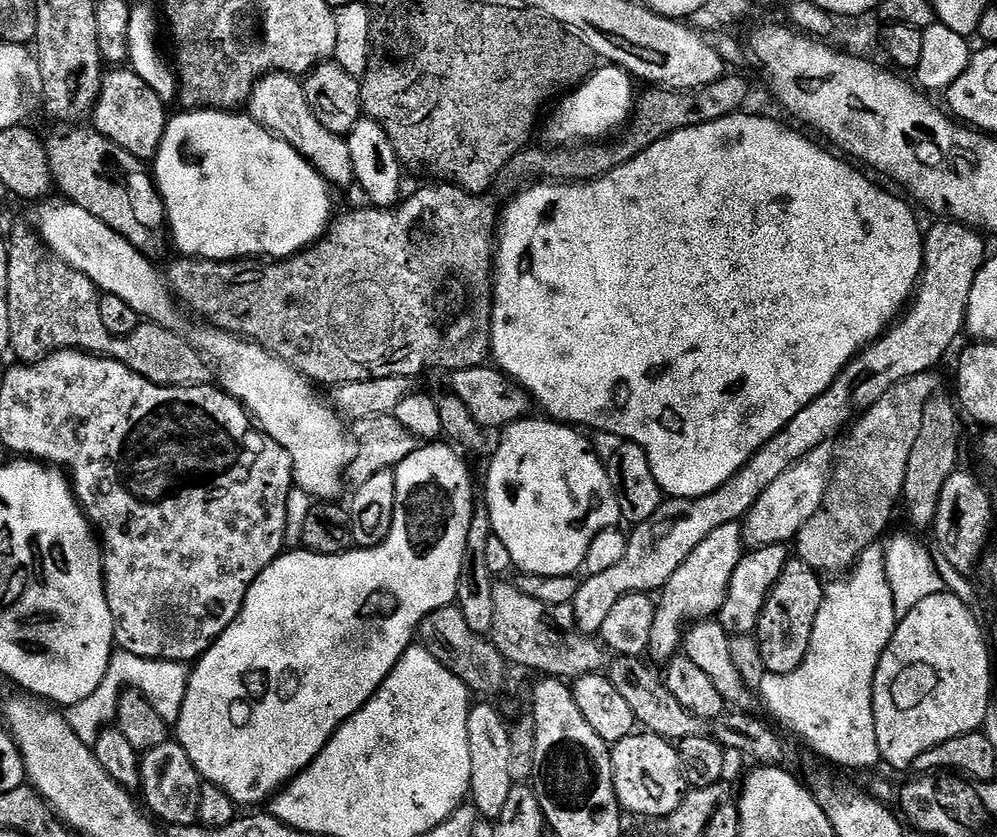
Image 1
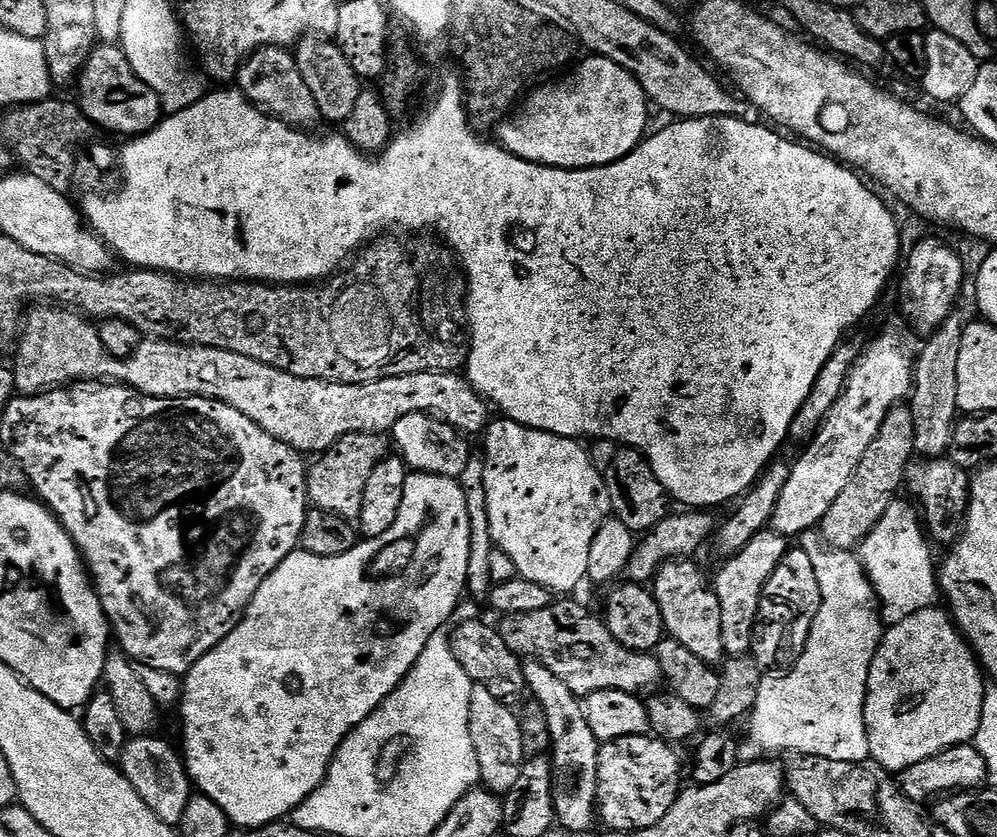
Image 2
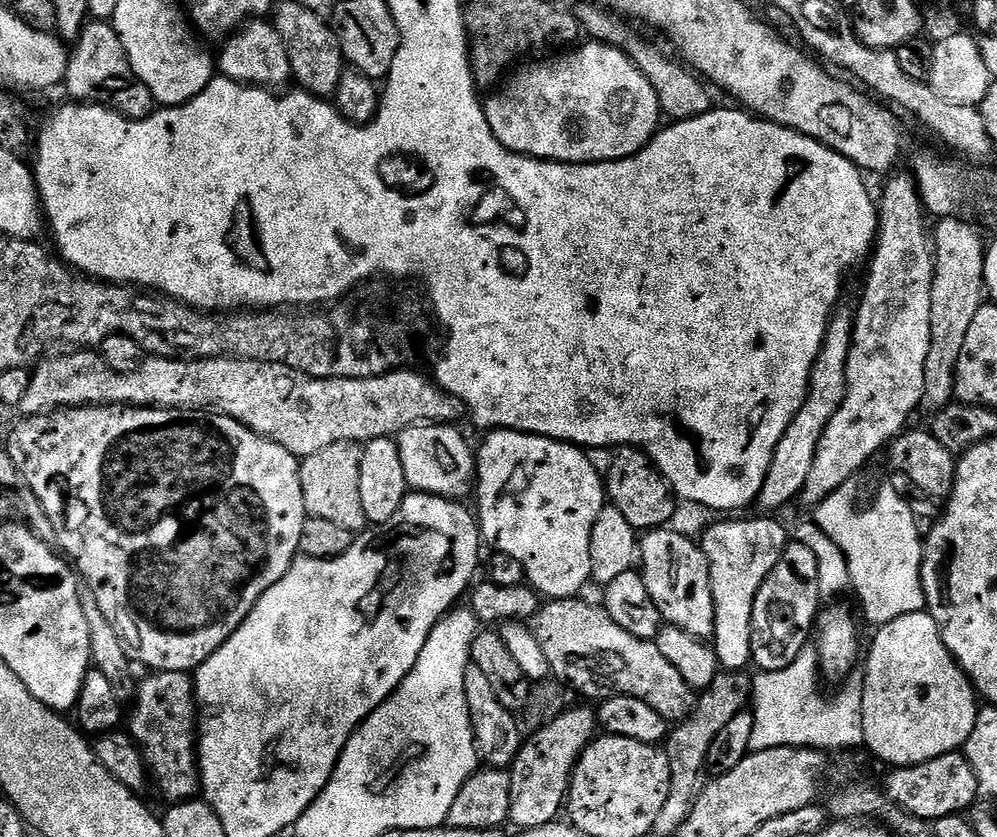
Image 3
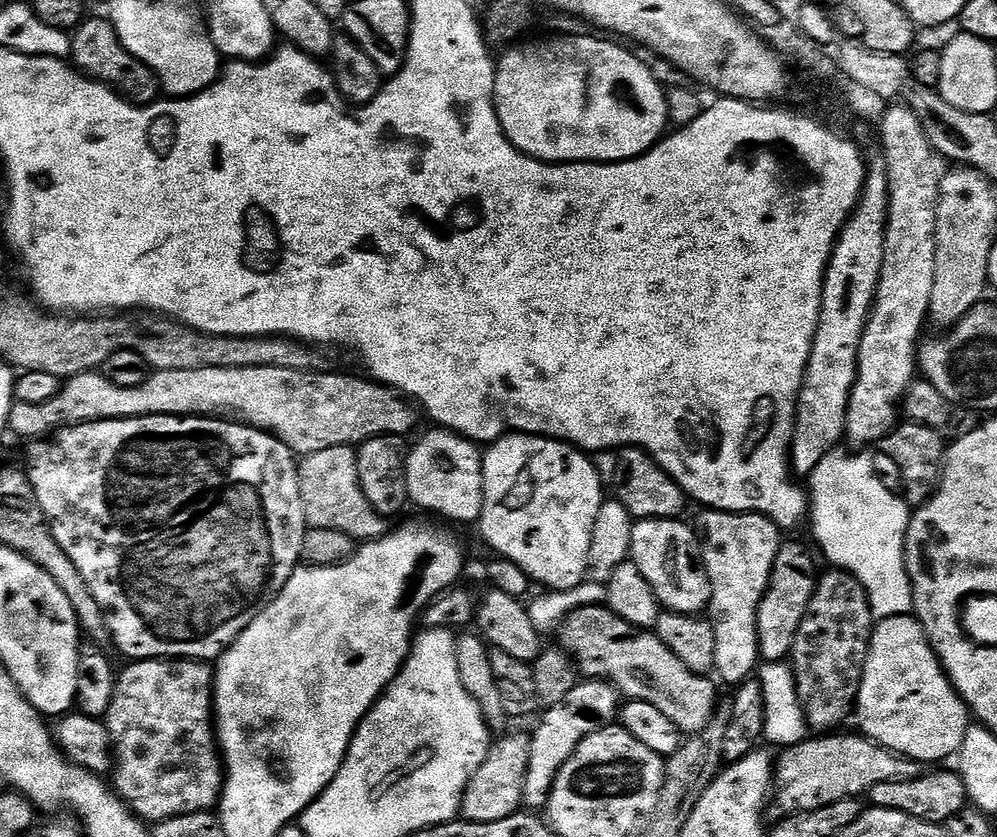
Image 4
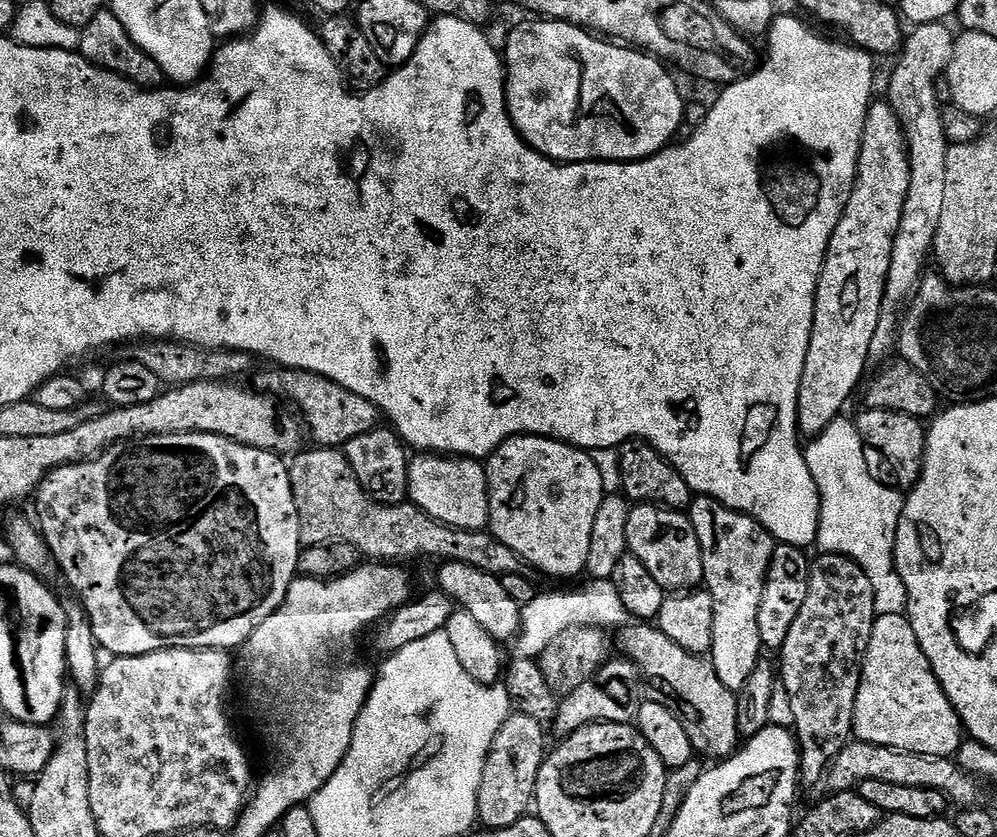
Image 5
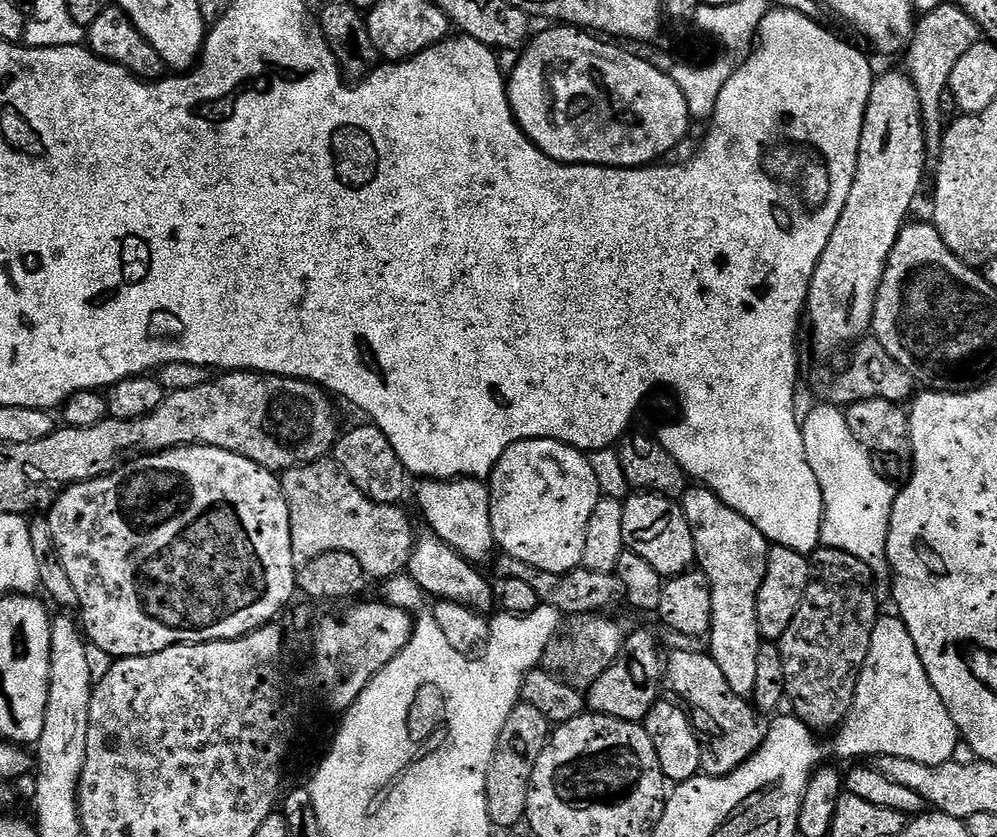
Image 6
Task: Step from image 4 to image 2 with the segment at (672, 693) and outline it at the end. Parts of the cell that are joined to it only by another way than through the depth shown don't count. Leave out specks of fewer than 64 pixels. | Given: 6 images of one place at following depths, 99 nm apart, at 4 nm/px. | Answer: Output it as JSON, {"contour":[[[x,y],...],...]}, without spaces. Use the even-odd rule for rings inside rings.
{"contour":[[[572,598],[557,599],[549,608],[534,610],[530,614],[505,616],[499,622],[500,636],[512,652],[521,658],[542,662],[546,670],[558,674],[558,678],[562,678],[578,697],[583,698],[598,690],[644,694],[652,690],[647,688],[664,680],[655,655],[622,646],[597,613],[595,616],[590,609],[575,604]]]}

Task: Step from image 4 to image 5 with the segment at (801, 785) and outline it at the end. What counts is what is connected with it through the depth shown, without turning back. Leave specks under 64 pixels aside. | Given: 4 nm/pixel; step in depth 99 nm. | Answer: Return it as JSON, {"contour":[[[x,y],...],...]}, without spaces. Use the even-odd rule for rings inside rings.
{"contour":[[[856,740],[847,744],[838,758],[832,760],[828,767],[826,788],[829,793],[850,792],[859,789],[862,782],[890,782],[890,786],[918,786],[926,790],[938,790],[953,805],[960,804],[956,806],[961,809],[974,808],[981,803],[981,781],[968,772],[963,772],[955,759],[899,752],[897,748]]]}

